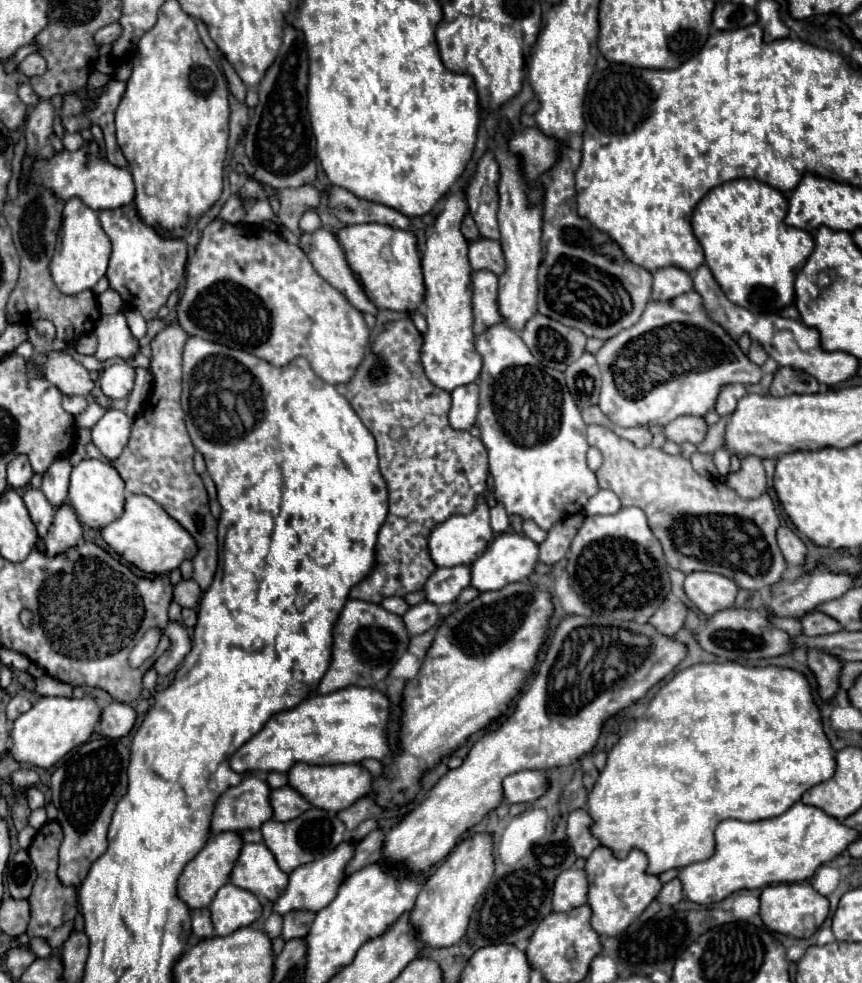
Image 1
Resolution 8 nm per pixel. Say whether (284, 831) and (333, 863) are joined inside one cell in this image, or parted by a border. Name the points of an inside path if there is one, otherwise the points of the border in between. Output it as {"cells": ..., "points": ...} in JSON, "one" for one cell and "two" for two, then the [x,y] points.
{"cells":"two","points":[[289,875],[302,864],[319,860],[322,856],[332,853],[332,850],[340,842],[349,838]]}

